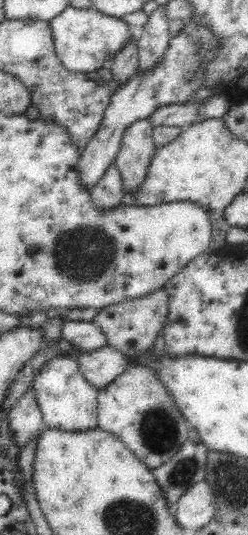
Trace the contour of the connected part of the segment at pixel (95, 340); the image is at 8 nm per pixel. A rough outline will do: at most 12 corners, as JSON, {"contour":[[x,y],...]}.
{"contour":[[63,321],[60,337],[80,351],[107,345],[99,327]]}

